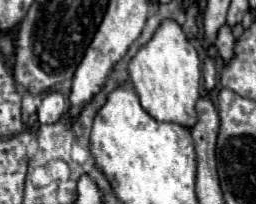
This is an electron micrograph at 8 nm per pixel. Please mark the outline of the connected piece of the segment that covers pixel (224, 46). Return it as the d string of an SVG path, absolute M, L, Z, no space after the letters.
M223 26L223 28L219 30L215 48L219 50L219 56L223 58L223 62L231 60L231 56L235 54L235 36L231 34L231 28L229 28L229 26Z

